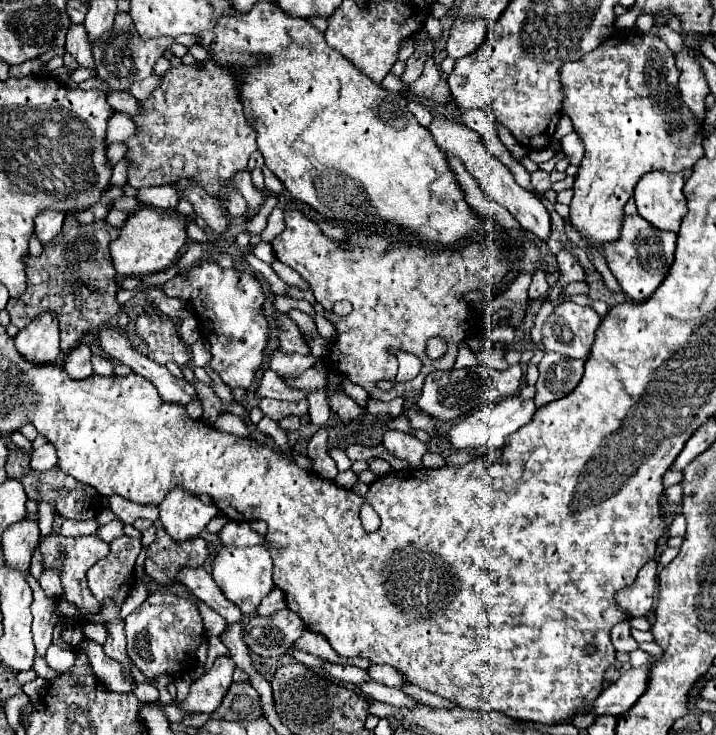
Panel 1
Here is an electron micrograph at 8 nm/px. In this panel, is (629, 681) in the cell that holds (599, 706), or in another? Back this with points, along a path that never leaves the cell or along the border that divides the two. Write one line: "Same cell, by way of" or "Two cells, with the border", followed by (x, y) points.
Same cell, by way of (614, 692)

